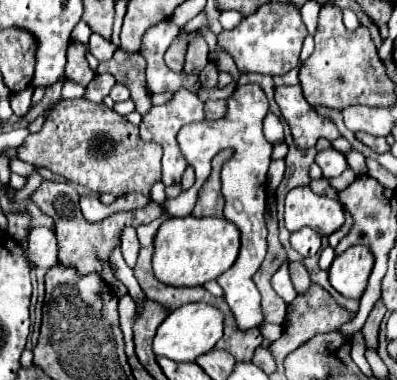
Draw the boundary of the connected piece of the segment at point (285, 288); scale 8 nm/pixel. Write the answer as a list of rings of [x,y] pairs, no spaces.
[[[284,263],[284,265],[276,271],[276,275],[272,277],[272,285],[274,285],[274,291],[276,291],[286,303],[290,303],[290,301],[296,297],[296,289],[294,289],[294,285],[292,285],[292,281],[290,281],[290,273],[288,273],[288,263]]]

